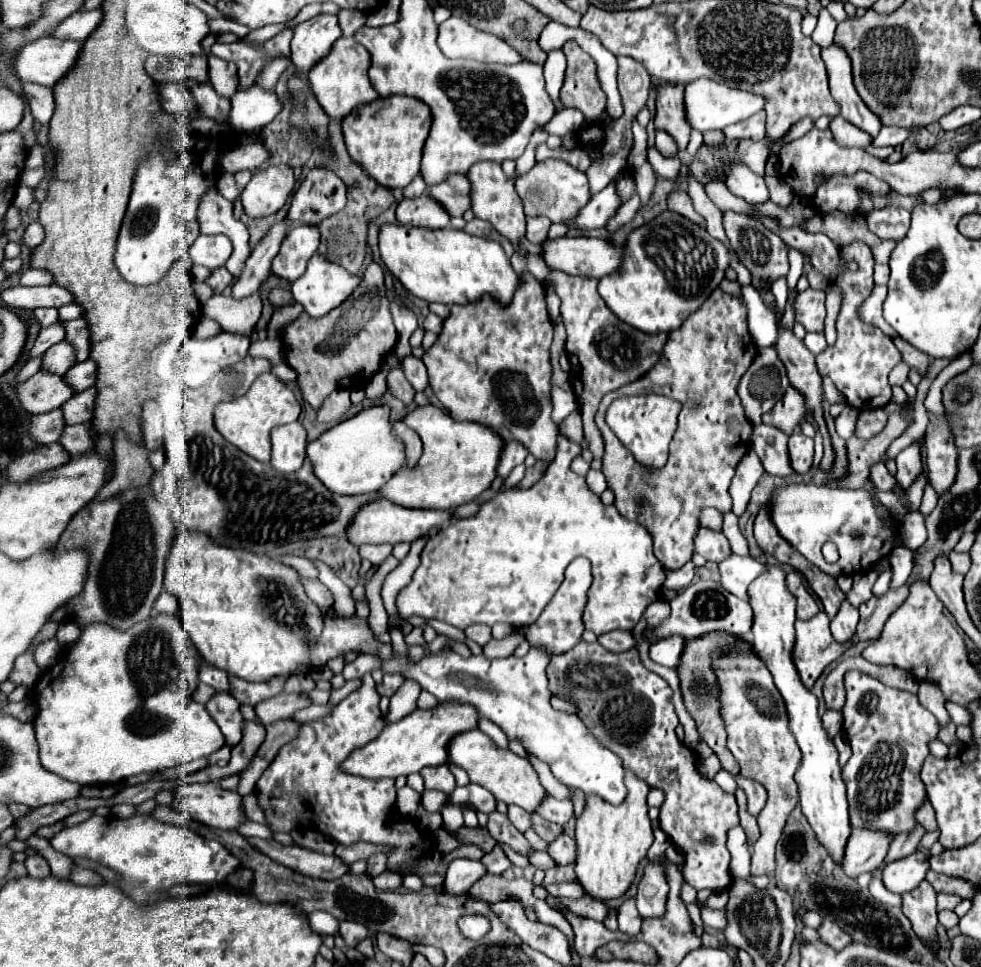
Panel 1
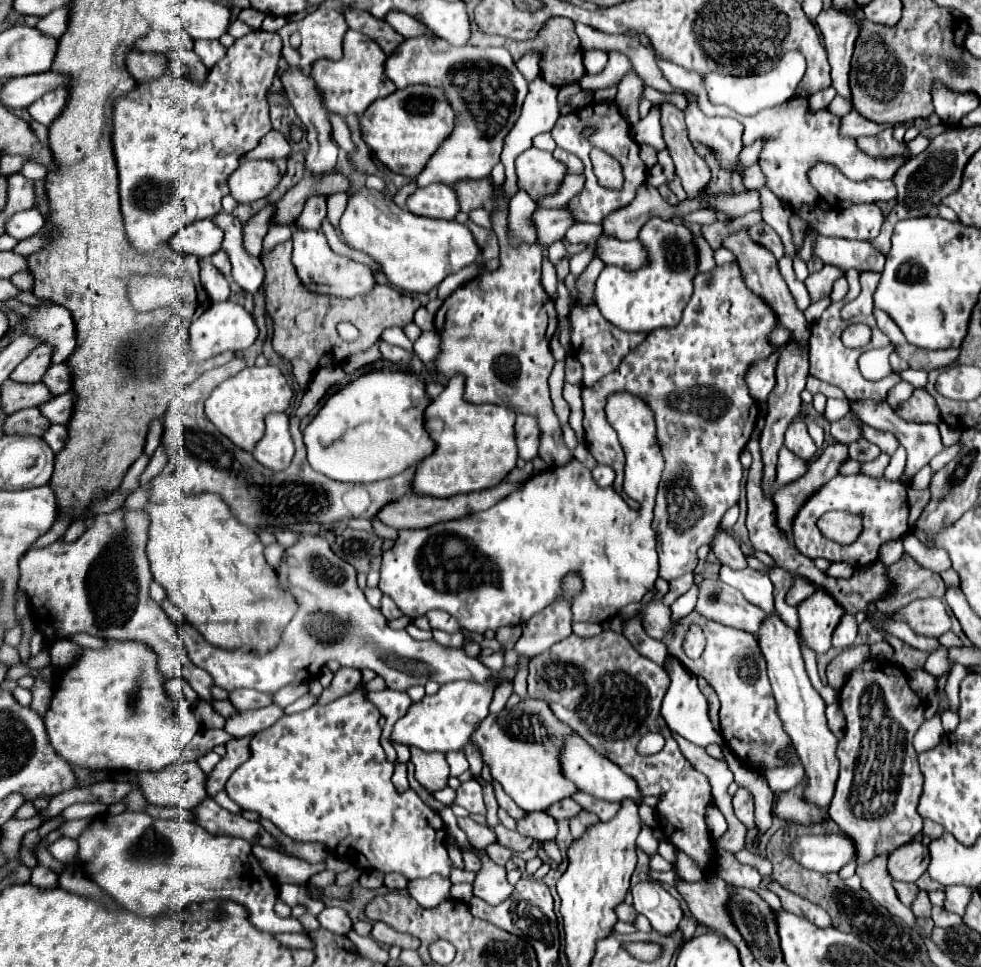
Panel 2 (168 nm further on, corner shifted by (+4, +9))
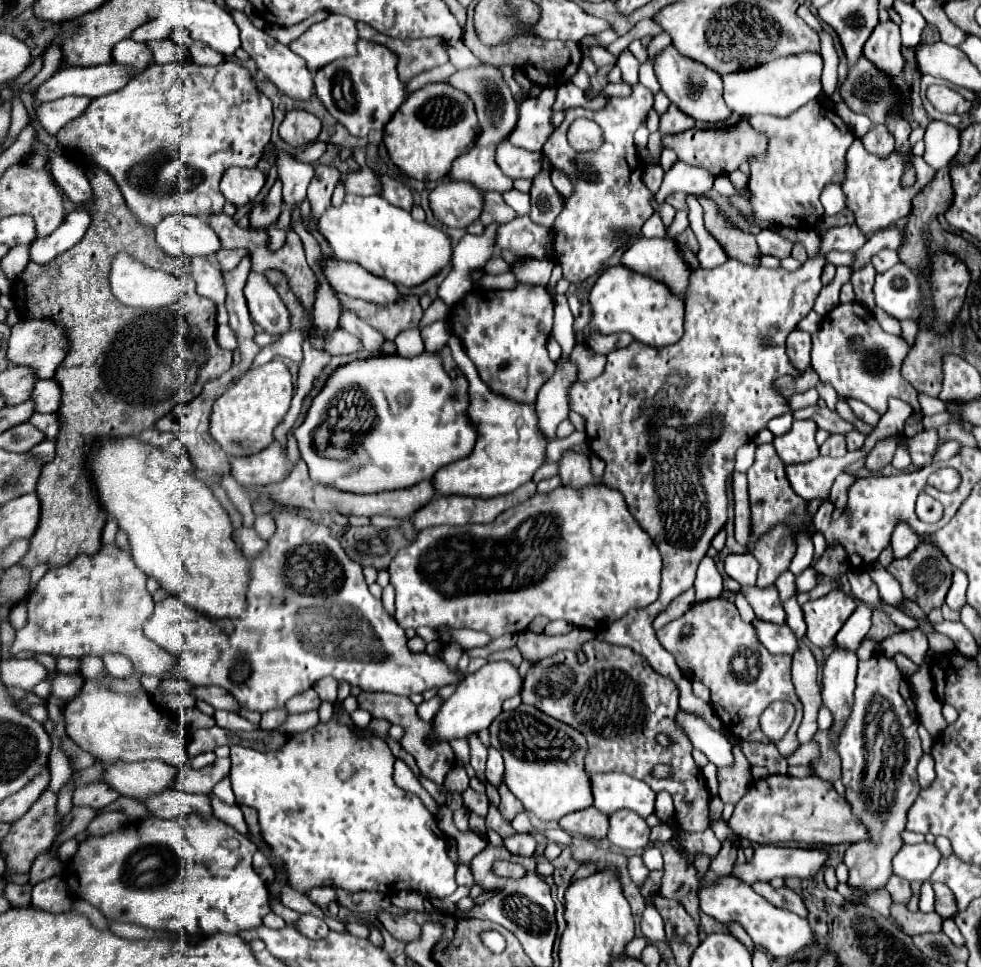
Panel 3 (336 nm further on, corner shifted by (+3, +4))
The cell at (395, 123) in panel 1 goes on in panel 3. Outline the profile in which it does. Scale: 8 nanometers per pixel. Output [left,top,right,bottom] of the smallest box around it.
[383,82,477,180]

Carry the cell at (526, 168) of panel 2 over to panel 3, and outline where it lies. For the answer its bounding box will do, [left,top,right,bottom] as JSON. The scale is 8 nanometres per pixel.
[497,140,539,180]

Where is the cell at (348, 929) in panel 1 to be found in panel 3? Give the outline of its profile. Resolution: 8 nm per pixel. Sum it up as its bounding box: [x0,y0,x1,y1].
[295,914,329,938]

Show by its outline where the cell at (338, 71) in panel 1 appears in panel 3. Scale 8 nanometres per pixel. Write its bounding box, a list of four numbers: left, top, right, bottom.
[315,40,405,136]

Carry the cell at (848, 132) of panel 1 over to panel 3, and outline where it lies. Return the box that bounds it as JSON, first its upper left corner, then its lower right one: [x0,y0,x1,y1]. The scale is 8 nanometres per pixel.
[861,126,895,156]

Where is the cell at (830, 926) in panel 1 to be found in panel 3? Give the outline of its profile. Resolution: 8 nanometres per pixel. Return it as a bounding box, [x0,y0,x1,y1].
[751,882,809,918]

